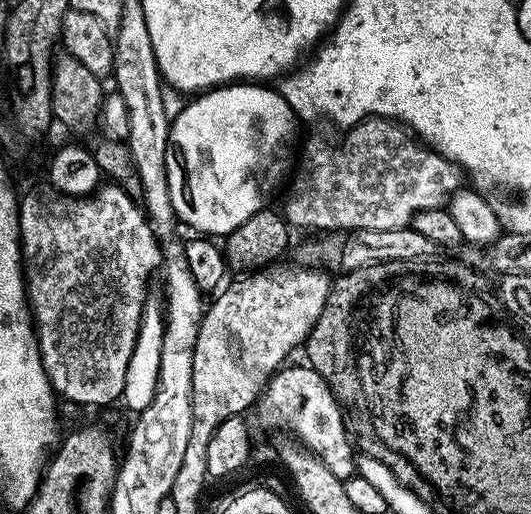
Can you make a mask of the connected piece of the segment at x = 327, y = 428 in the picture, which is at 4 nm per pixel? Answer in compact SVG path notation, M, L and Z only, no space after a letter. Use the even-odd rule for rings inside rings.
M289 364L281 367L272 374L264 391L260 395L258 410L260 421L264 425L272 425L277 421L289 429L291 436L299 441L310 453L321 457L342 479L353 476L354 473L354 445L346 428L346 417L342 406L337 401L322 375L314 371L307 364ZM289 368L289 369L288 369Z

